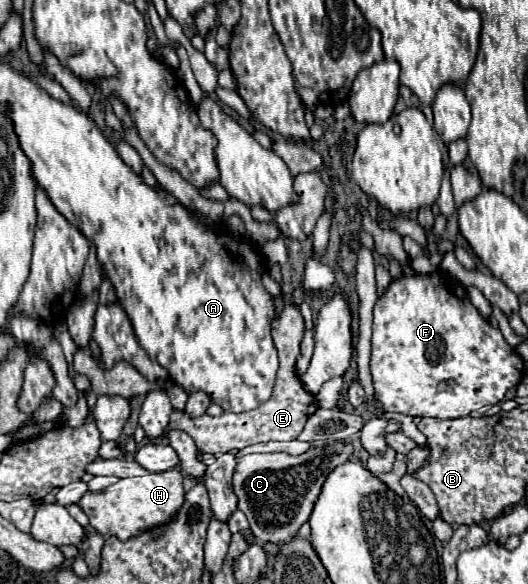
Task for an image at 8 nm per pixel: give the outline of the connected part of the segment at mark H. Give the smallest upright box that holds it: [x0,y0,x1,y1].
[79,469,185,541]

